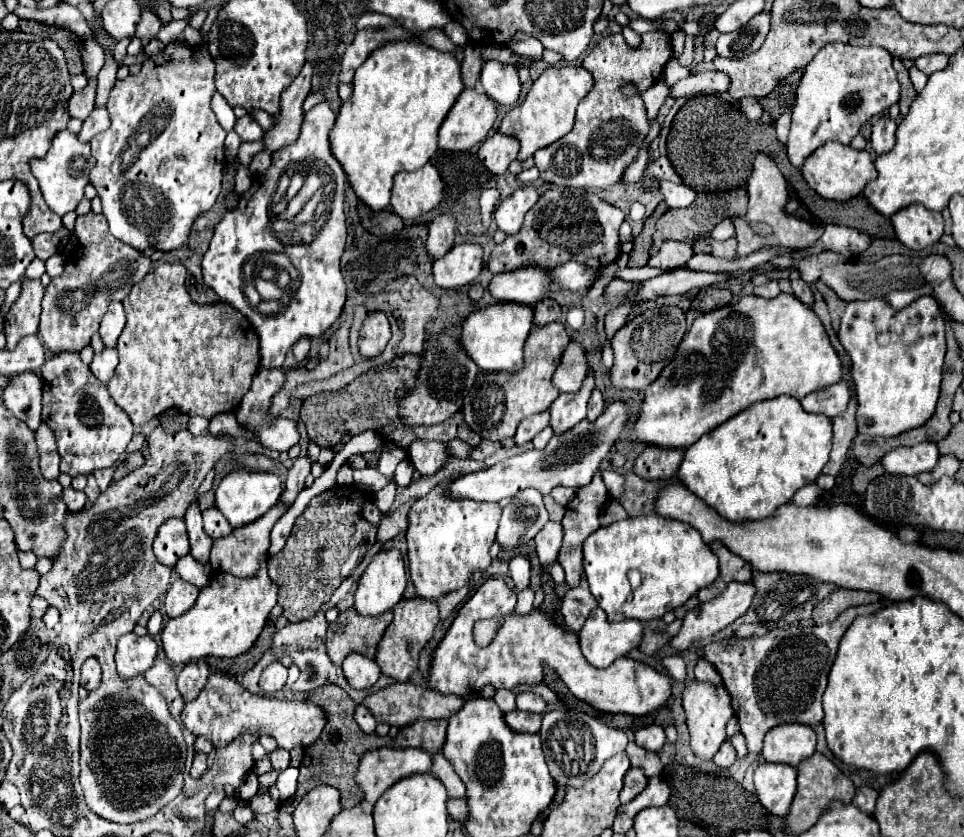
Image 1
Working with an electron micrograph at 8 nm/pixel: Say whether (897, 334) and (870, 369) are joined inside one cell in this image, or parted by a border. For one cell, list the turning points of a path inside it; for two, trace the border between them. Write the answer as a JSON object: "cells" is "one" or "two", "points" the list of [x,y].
{"cells":"one","points":[[889,355]]}

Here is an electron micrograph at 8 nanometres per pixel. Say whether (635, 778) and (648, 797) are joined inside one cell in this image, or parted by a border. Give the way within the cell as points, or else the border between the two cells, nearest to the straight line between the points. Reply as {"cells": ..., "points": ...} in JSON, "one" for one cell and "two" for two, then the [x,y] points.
{"cells":"two","points":[[621,805],[628,804],[628,802],[631,802],[638,796],[648,785],[649,779]]}

